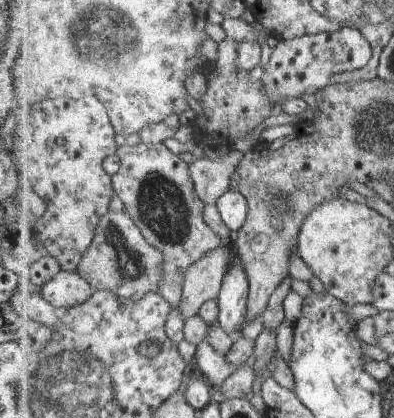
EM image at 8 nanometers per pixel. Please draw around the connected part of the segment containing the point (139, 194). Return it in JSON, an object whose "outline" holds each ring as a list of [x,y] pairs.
{"outline":[[[140,141],[134,147],[127,144],[119,146],[116,155],[120,159],[120,168],[112,176],[115,193],[132,220],[143,231],[148,243],[158,247],[164,255],[164,281],[159,286],[158,293],[171,303],[172,308],[178,308],[186,277],[184,273],[188,271],[188,267],[225,242],[204,219],[205,202],[197,195],[190,164],[172,153],[172,149],[162,143]]]}

